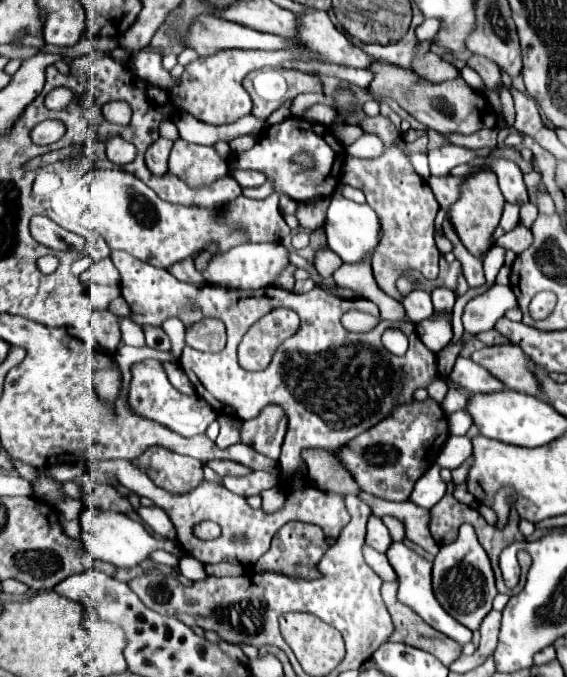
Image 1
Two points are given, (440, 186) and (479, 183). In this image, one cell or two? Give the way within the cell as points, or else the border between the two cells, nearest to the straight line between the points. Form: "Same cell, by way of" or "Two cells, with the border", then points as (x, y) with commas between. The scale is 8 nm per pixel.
Two cells, with the border (447, 212), (460, 197), (461, 185), (464, 185), (464, 182), (470, 176), (481, 171), (491, 171)

